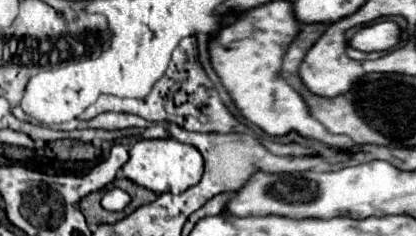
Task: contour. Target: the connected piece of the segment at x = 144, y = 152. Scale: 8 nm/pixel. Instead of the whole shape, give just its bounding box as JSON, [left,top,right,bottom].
[121,137,203,195]

